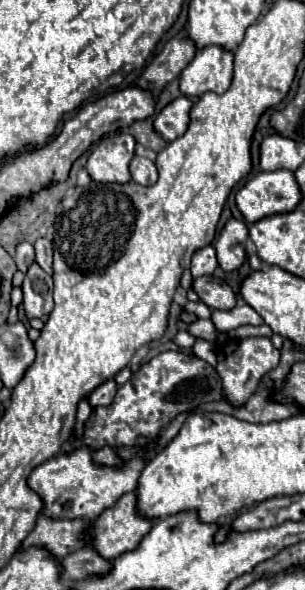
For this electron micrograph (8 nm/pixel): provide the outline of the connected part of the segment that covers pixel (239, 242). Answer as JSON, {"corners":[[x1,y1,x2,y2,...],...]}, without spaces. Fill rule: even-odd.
{"corners":[[228,220,226,226,222,228,218,240,214,242,216,254,218,254,218,264,222,270,230,272,242,266,244,256,246,256,246,240,248,240,248,228,242,220]]}

